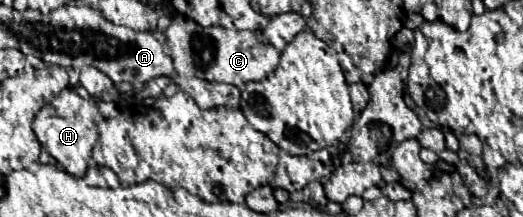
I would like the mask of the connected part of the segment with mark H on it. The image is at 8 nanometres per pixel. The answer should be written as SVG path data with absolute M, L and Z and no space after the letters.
M66 88L56 98L58 98L58 116L54 114L54 108L50 104L42 106L34 118L34 134L40 140L40 144L50 152L50 156L54 156L68 174L82 178L86 174L88 160L92 158L92 148L98 140L96 124L100 120L100 114L96 102L92 98L80 96L76 88Z

